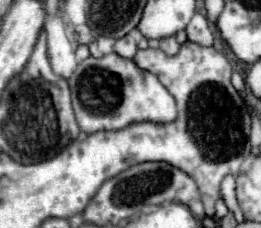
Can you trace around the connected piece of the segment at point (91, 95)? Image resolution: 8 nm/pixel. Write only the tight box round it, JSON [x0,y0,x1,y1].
[68,54,176,134]

